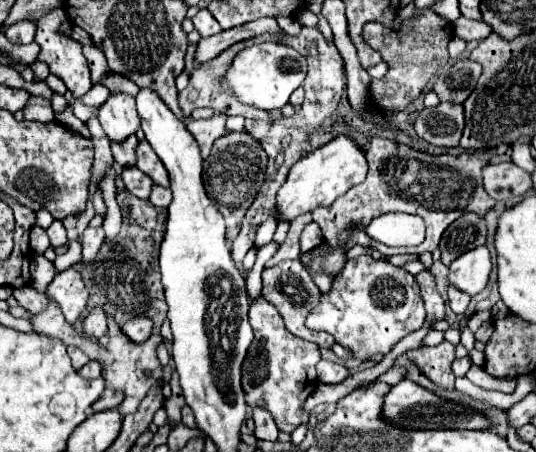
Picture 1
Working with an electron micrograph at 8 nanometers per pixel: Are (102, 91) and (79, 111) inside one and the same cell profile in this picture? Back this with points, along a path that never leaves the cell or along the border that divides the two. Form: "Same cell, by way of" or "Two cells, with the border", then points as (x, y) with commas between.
Two cells, with the border (81, 99), (81, 101), (84, 104), (86, 104), (86, 106), (91, 106), (92, 108), (97, 109)

